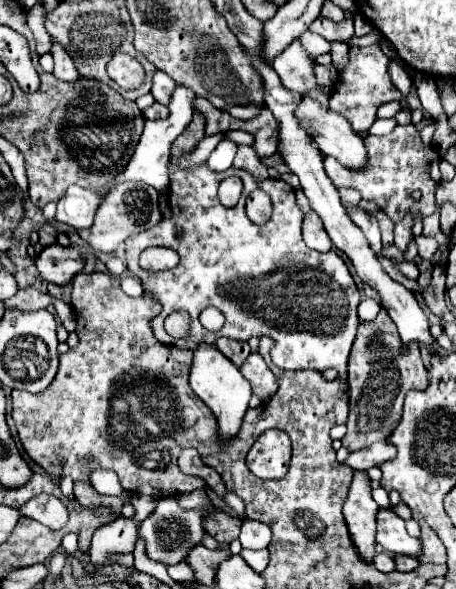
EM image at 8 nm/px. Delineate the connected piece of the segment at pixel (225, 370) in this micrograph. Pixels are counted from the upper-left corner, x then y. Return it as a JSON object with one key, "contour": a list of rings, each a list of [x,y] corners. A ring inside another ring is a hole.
{"contour":[[[199,344],[193,356],[193,366],[191,366],[191,388],[193,392],[207,404],[207,408],[213,412],[217,418],[217,432],[221,442],[229,442],[233,436],[237,436],[243,416],[247,412],[247,404],[251,398],[251,384],[243,378],[239,368],[225,360],[225,356],[215,348],[207,344]]]}

